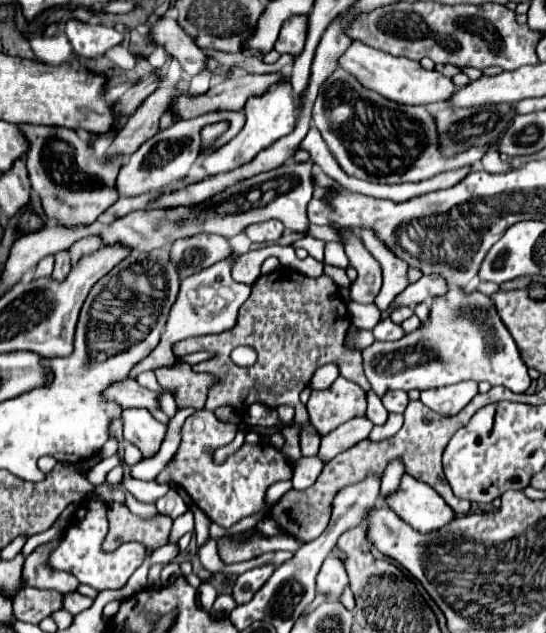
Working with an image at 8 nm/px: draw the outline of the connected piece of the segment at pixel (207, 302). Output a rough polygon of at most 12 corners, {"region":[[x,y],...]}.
{"region":[[236,257],[182,279],[158,347],[128,377],[176,363],[182,339],[234,327],[251,293]]}

